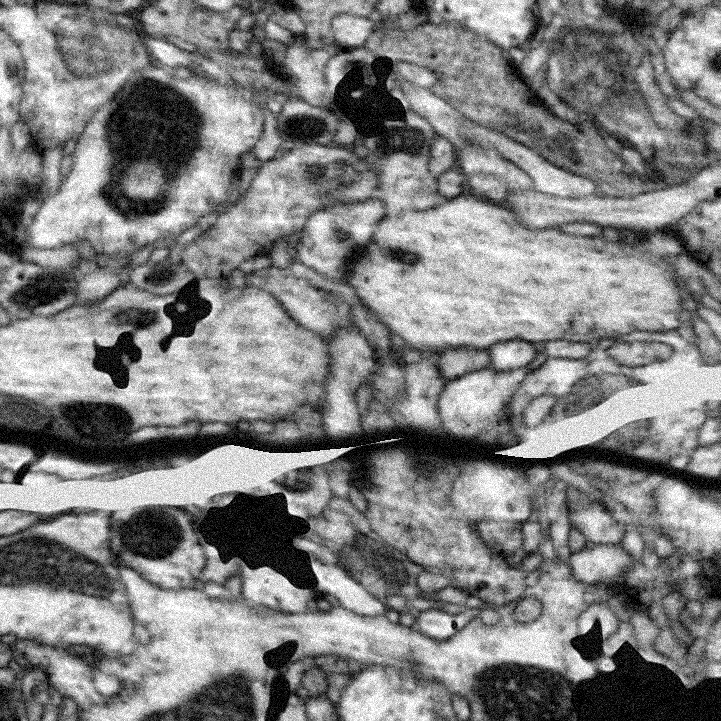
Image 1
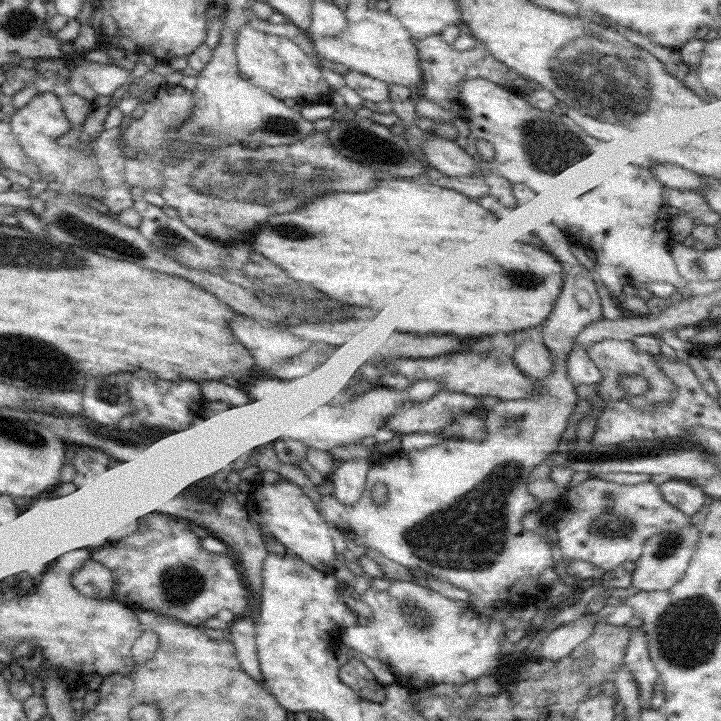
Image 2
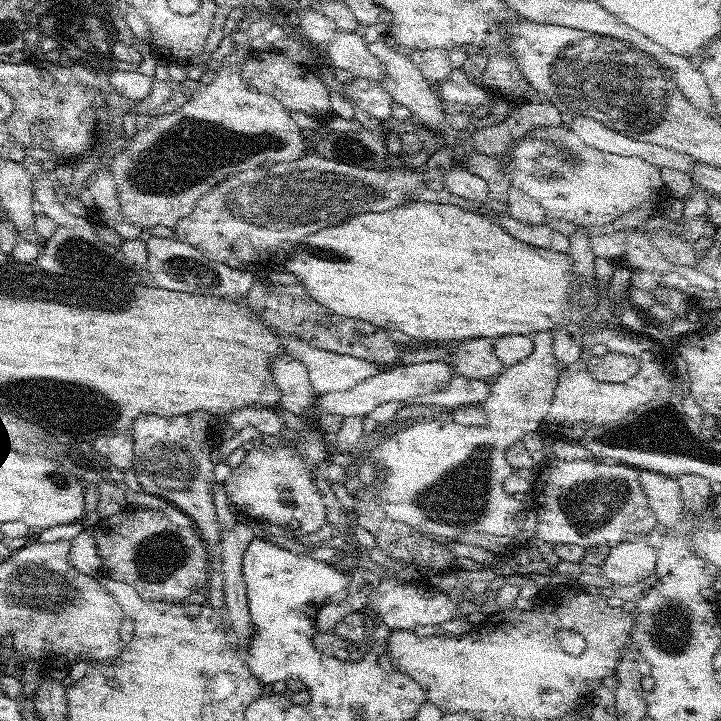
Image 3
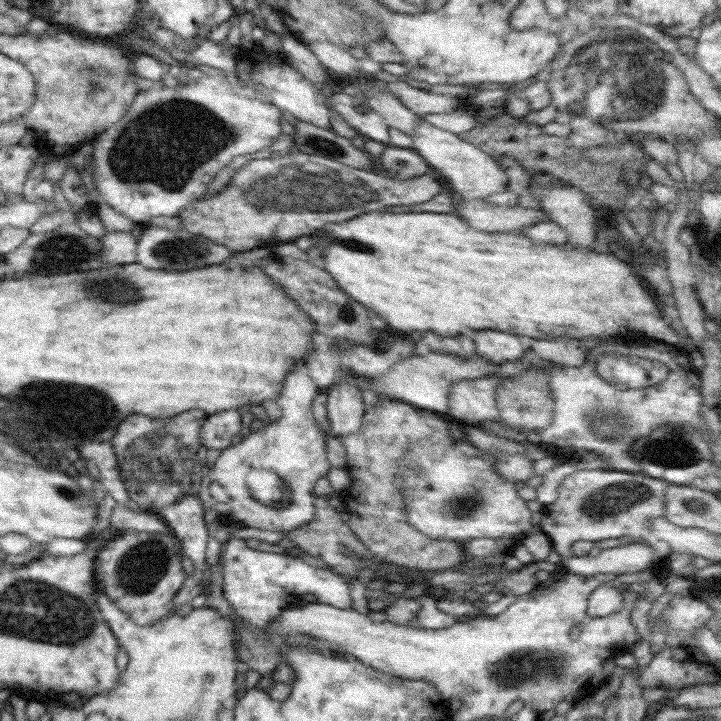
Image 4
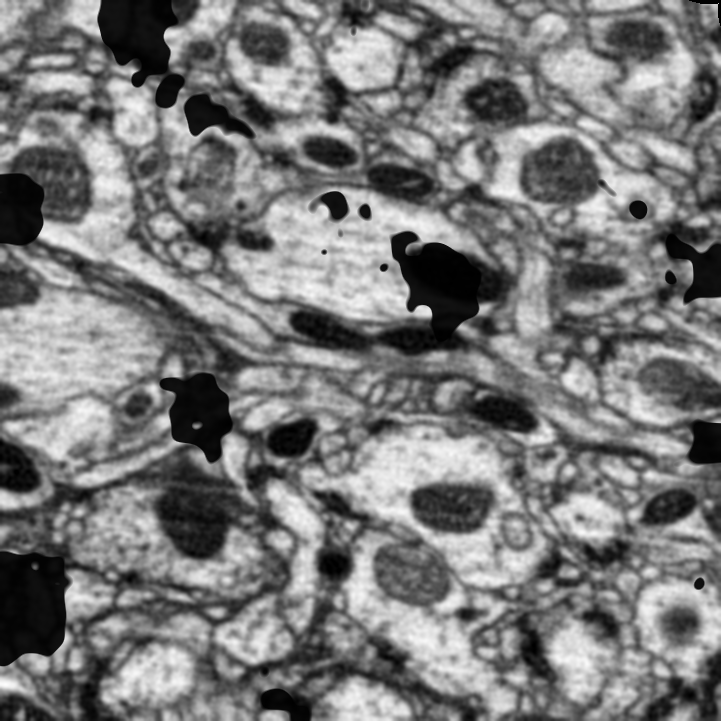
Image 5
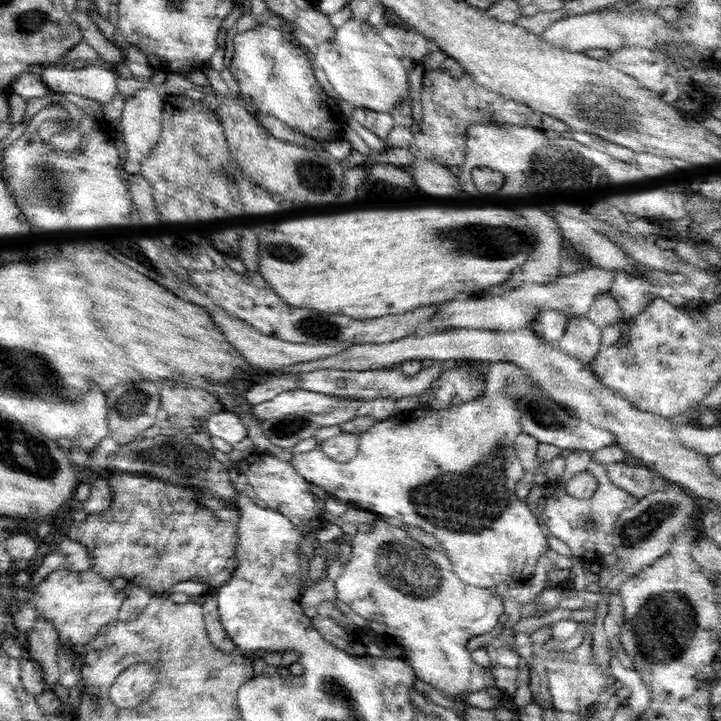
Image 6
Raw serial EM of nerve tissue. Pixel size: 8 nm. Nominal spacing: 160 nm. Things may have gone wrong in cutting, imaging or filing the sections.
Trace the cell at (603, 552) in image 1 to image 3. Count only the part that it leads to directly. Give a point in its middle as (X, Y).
(630, 561)

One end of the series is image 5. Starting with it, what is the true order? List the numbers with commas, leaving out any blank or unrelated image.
5, 6, 2, 3, 4, 1

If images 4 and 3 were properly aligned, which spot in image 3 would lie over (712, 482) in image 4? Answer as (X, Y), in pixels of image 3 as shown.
(697, 474)

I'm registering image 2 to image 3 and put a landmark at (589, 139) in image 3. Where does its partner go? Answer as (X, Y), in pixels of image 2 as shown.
(582, 127)

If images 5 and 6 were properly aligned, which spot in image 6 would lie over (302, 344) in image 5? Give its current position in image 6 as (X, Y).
(311, 349)

